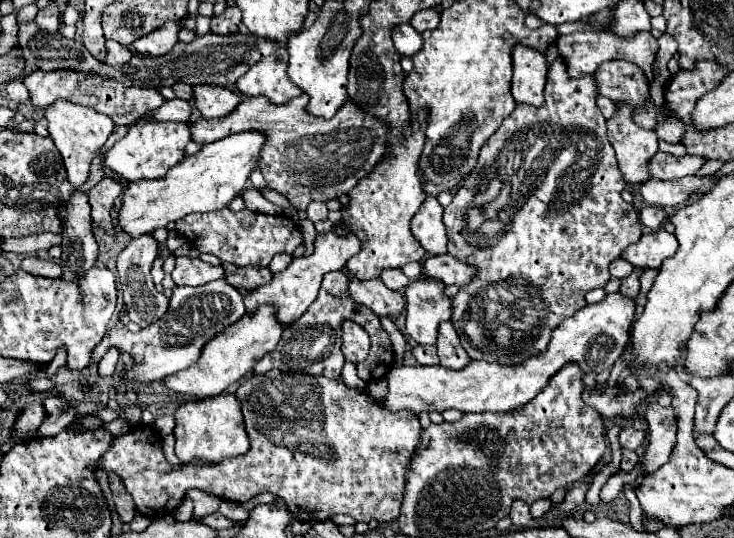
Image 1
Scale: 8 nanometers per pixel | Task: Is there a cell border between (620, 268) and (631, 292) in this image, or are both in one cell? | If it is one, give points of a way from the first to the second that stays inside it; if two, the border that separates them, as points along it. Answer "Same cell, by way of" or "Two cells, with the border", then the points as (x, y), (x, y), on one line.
Two cells, with the border (621, 279), (623, 277), (628, 277), (633, 272), (634, 267)

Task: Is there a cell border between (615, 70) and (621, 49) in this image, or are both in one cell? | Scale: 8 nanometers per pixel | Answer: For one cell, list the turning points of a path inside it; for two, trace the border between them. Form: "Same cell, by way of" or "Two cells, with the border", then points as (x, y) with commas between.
Two cells, with the border (594, 75), (595, 71), (603, 63), (623, 60), (637, 64), (650, 84)

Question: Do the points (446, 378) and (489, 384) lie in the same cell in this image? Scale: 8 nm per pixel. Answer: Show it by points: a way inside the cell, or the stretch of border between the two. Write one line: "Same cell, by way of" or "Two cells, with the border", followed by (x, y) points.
Same cell, by way of (468, 382)

